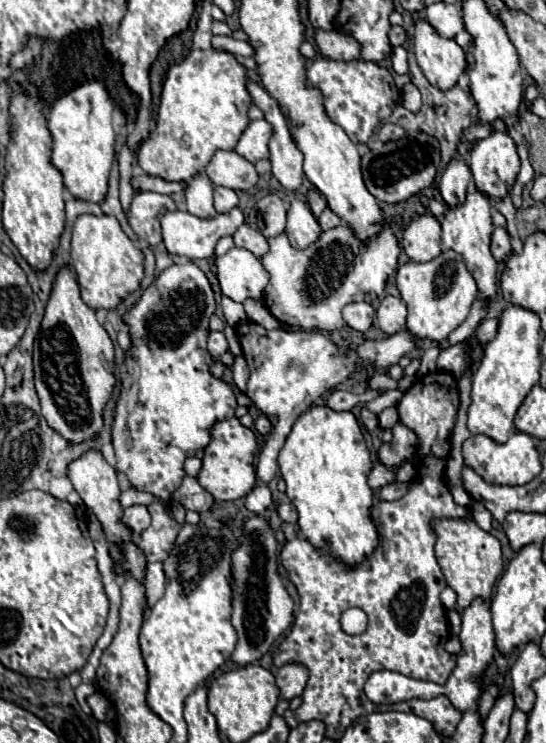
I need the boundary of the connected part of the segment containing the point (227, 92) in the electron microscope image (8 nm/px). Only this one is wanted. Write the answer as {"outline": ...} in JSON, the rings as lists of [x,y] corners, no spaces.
{"outline":[[[195,49],[185,57],[183,63],[173,65],[163,83],[163,99],[159,105],[157,125],[151,131],[149,139],[145,139],[135,153],[139,167],[149,175],[163,177],[165,181],[191,181],[195,173],[205,169],[205,165],[211,161],[217,149],[233,149],[241,133],[249,125],[247,111],[253,99],[251,93],[247,91],[247,81],[249,81],[247,69],[235,59],[235,55],[223,51]]]}

